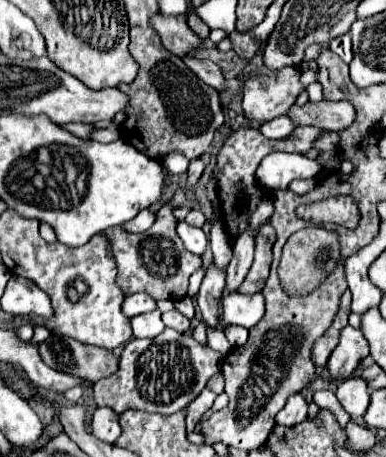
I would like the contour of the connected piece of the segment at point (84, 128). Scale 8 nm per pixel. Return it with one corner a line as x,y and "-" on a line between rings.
68,123
68,125
62,125
62,127
70,133
74,133
80,139
90,139
90,135
94,131
94,125
84,125
84,123

